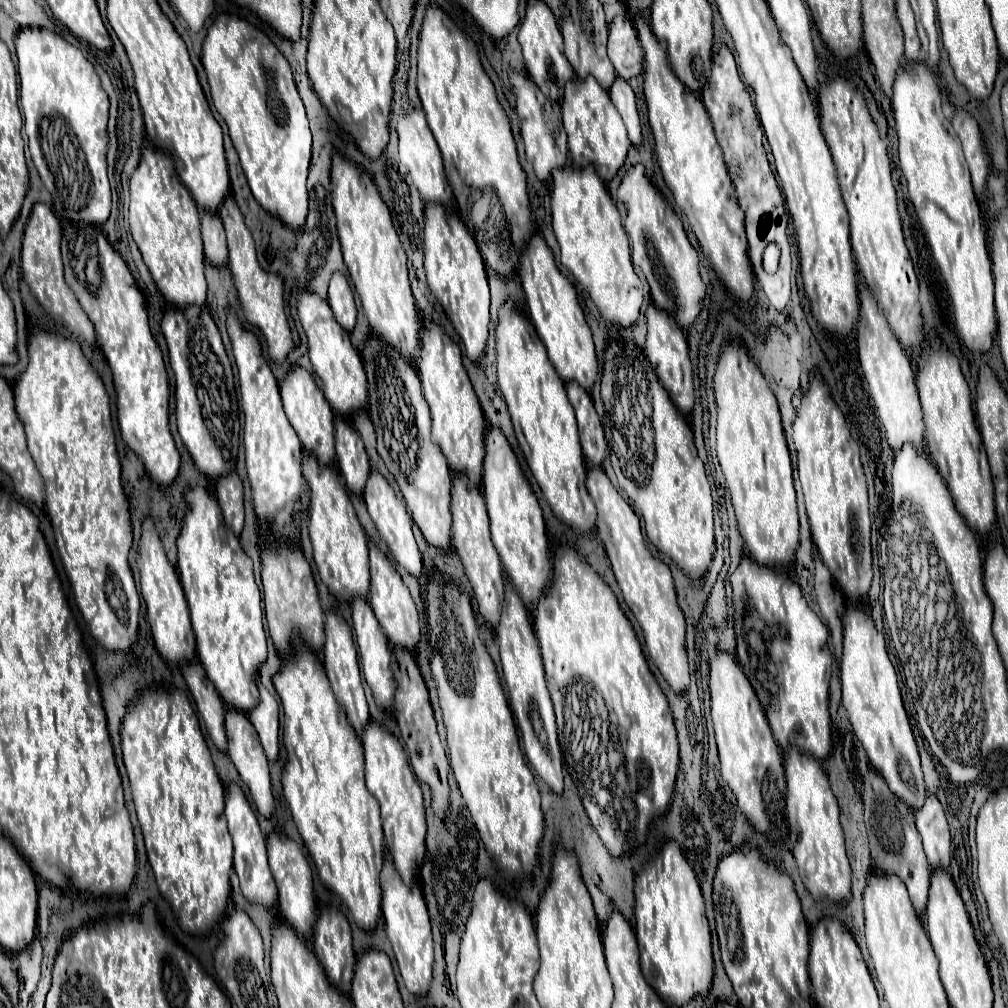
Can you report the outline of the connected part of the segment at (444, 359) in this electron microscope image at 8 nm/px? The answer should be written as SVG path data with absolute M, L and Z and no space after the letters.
M428 323L422 337L422 349L416 359L418 377L422 381L422 393L432 415L432 441L442 449L448 465L454 473L464 473L468 477L468 487L478 487L482 483L482 463L484 463L484 429L486 419L480 409L478 397L470 385L466 369L462 365L460 347L442 331L440 325Z

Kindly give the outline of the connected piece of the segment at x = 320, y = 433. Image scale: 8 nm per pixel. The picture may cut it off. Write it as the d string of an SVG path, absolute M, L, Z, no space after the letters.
M296 365L290 371L290 375L284 377L284 381L280 383L280 395L282 395L286 417L288 417L290 425L294 427L294 431L298 433L302 447L310 455L314 455L322 465L332 465L336 459L334 457L336 455L334 453L334 413L332 413L328 401L324 401L324 395L320 393L312 375L306 369Z

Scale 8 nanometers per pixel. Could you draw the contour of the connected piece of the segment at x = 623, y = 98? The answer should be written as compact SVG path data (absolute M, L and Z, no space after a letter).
M616 79L612 89L610 89L610 99L616 105L618 113L622 115L626 129L628 129L628 137L632 141L632 145L636 149L640 149L642 145L642 133L640 133L640 119L638 119L638 109L636 109L636 99L634 93L630 89L630 85L624 79Z

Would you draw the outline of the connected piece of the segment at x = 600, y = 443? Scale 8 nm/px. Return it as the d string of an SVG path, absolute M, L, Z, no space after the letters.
M568 383L566 391L568 391L568 399L574 407L576 419L578 419L584 457L590 465L600 467L606 453L608 453L608 445L606 445L606 439L604 439L602 423L600 423L596 409L592 405L592 399L590 399L588 393L584 393L584 389L580 389L580 385Z

